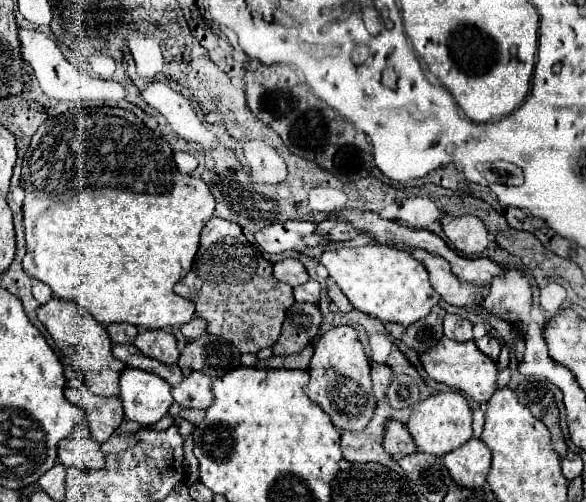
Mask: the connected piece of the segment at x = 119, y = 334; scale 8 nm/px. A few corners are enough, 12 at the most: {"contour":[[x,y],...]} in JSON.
{"contour":[[108,324],[114,344],[132,344],[138,328],[132,324]]}

